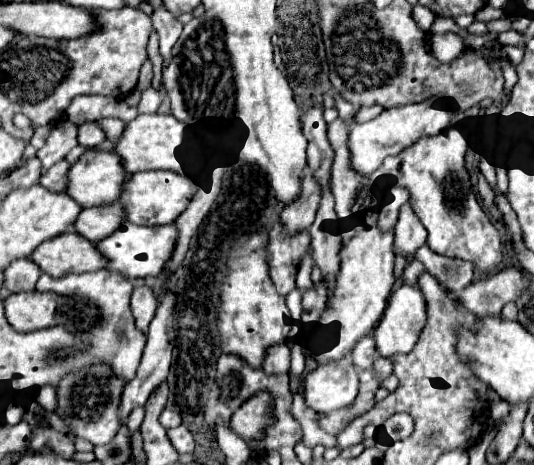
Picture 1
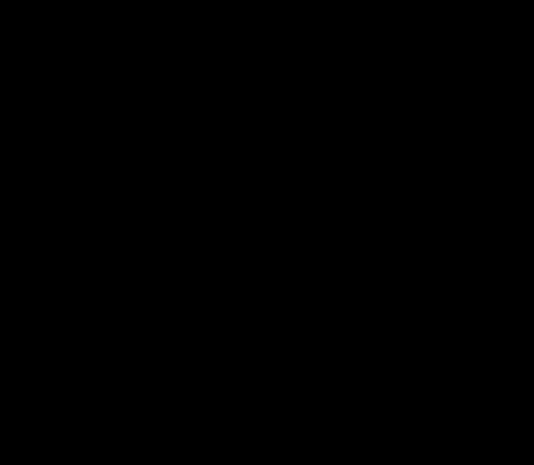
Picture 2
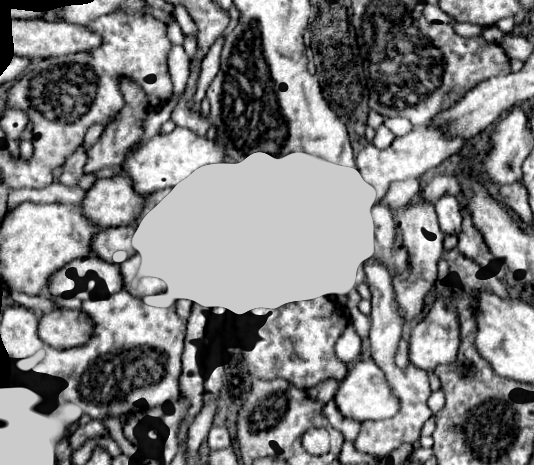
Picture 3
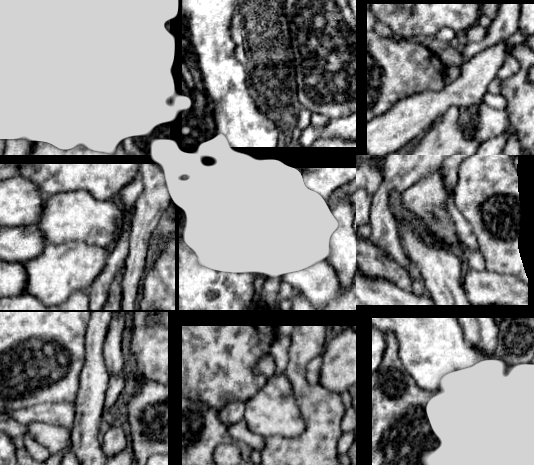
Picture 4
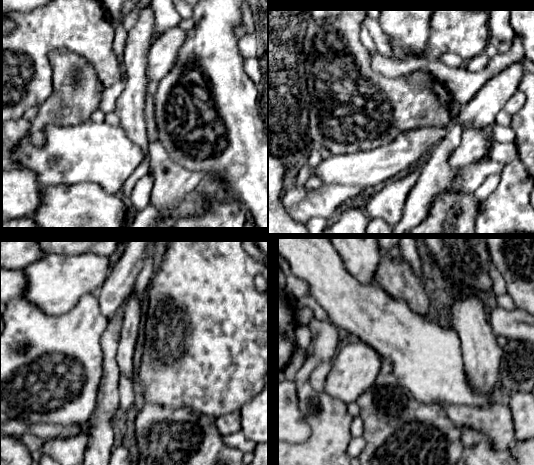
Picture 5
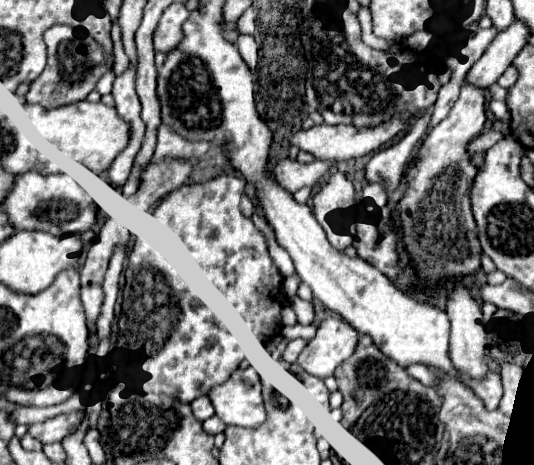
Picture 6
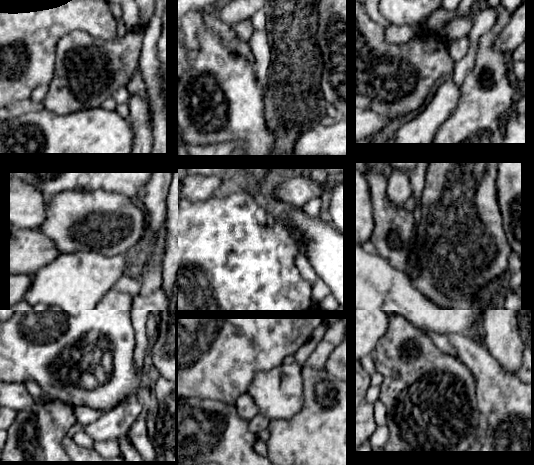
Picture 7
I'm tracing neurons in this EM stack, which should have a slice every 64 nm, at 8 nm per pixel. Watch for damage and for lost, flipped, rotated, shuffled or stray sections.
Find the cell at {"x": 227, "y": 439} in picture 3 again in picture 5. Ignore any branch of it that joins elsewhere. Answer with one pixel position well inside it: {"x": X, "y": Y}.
{"x": 120, "y": 460}

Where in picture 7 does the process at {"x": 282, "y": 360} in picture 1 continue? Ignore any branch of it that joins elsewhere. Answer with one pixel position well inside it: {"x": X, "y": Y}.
{"x": 246, "y": 409}

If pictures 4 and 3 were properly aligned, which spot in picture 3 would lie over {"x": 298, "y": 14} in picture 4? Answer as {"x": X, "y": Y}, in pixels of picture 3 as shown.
{"x": 365, "y": 21}

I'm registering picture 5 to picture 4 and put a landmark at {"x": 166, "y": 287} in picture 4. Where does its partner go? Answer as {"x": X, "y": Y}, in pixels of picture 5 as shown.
{"x": 177, "y": 297}

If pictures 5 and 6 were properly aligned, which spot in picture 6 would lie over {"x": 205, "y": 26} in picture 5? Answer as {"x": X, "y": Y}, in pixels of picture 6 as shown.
{"x": 203, "y": 5}

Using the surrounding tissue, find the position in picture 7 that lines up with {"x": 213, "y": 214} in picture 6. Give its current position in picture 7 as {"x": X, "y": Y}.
{"x": 229, "y": 233}

